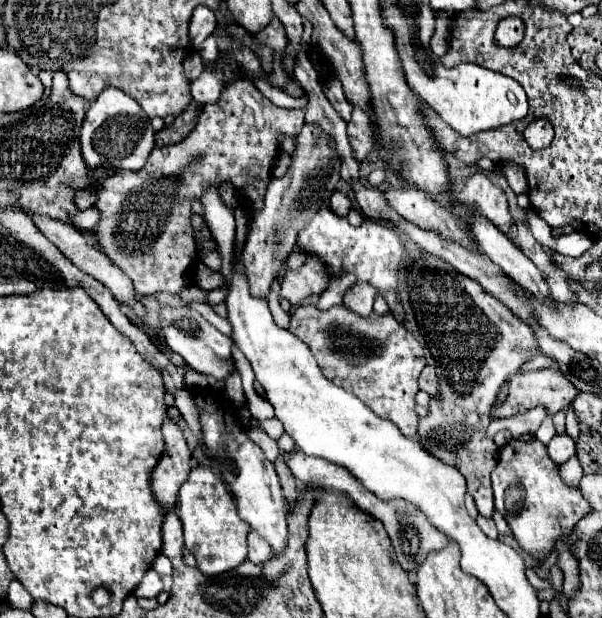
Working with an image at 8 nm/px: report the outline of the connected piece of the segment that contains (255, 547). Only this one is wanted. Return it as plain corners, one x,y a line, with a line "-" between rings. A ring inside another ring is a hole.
255,531
249,533
247,537
247,545
249,545
249,555
247,555
247,561
255,563
255,565
265,565
271,557
273,557
273,551
269,547
269,543
265,539
261,539

